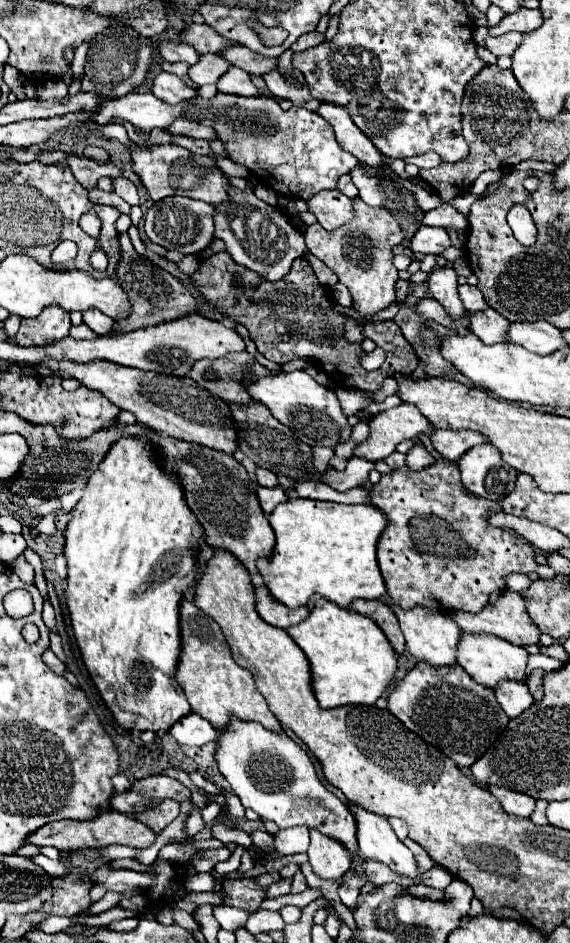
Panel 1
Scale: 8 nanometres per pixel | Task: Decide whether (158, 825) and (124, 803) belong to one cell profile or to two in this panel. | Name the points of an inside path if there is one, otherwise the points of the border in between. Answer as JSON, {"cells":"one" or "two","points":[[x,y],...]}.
{"cells":"two","points":[[133,816],[133,814],[143,813],[147,808],[150,808],[155,804],[161,803],[163,800],[171,799],[177,801],[180,804]]}

